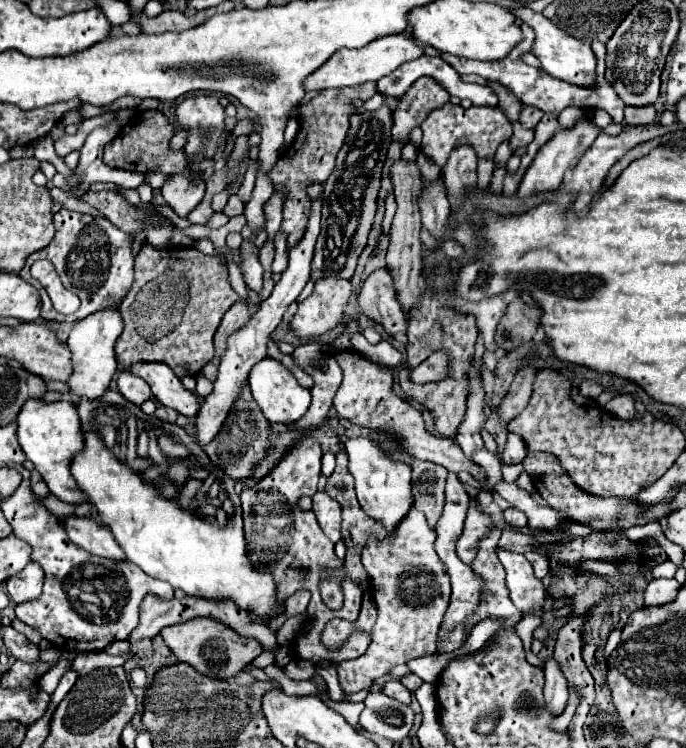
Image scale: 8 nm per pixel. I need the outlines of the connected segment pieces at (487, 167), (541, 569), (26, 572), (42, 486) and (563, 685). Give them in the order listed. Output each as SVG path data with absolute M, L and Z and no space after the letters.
M493 160L479 162L479 168L477 168L477 172L479 172L479 182L477 182L477 188L479 188L479 190L485 190L485 188L489 186L489 180L491 180L493 168L495 168Z
M525 552L525 558L531 562L531 566L535 570L535 576L539 580L543 580L547 576L547 572L549 572L549 560L545 556L537 554L537 552Z
M31 560L21 572L11 576L5 586L7 586L9 598L15 604L25 602L25 600L33 600L41 594L41 588L43 588L43 570L37 562Z
M33 470L31 472L31 488L33 492L39 497L46 497L50 494L50 491L41 477L41 475L36 471Z
M553 656L545 658L545 700L553 714L561 714L567 704L567 680Z

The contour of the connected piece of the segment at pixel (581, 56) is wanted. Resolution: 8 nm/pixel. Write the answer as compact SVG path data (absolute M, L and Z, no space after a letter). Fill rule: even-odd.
M517 8L517 10L511 10L511 12L513 12L515 18L521 18L527 26L533 28L535 42L531 46L531 52L539 58L541 68L547 74L551 74L555 78L561 78L565 82L577 84L577 86L591 86L595 82L595 58L593 58L591 44L569 36L567 32L559 30L551 20L547 20L543 14L537 14L529 8Z

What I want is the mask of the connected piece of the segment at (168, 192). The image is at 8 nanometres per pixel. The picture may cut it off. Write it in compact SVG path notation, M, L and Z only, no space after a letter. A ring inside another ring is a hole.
M177 174L165 182L161 194L177 216L187 218L189 212L203 200L205 182L197 178L183 178Z

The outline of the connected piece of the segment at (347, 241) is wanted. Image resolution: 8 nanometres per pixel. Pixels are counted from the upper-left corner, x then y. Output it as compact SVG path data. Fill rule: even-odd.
M381 106L373 112L363 112L363 114L355 114L351 116L351 128L345 140L345 146L341 148L339 156L337 156L337 166L333 170L333 174L329 176L329 180L325 182L325 192L323 192L323 212L321 212L321 234L317 238L315 244L315 256L311 262L311 282L307 284L307 290L303 290L303 294L299 296L299 302L309 296L309 288L313 282L317 282L319 278L345 278L349 280L353 276L353 270L357 266L357 258L361 254L361 250L367 244L367 234L371 230L371 222L375 216L375 198L379 192L379 182L381 182L381 168L387 156L387 150L391 146L391 126L393 126L393 118L391 118L391 108L389 106Z

